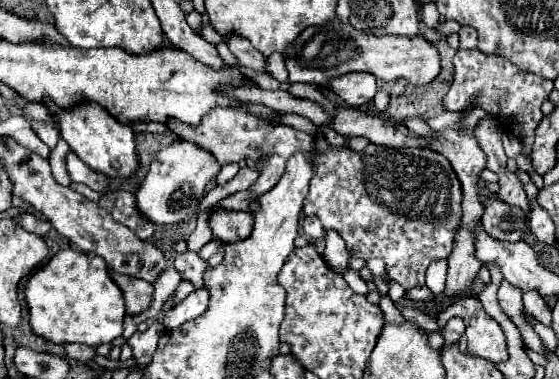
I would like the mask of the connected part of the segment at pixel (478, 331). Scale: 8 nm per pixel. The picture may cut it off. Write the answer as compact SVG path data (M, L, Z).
M463 297L438 314L437 323L444 327L451 317L461 317L467 331L467 349L471 355L499 363L507 361L507 341L495 319L491 319L477 297Z

